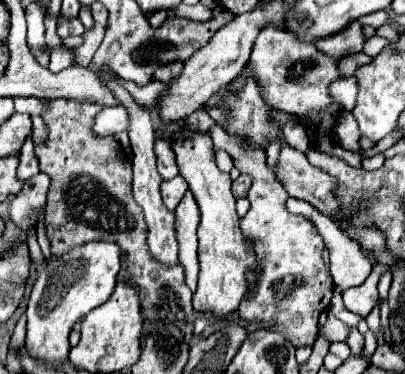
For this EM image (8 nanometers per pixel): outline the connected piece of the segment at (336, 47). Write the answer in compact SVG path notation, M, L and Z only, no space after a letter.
M351 22L343 32L339 32L337 36L317 40L315 46L333 58L343 58L343 56L363 52L365 40L367 36L363 34L363 26L359 22Z

